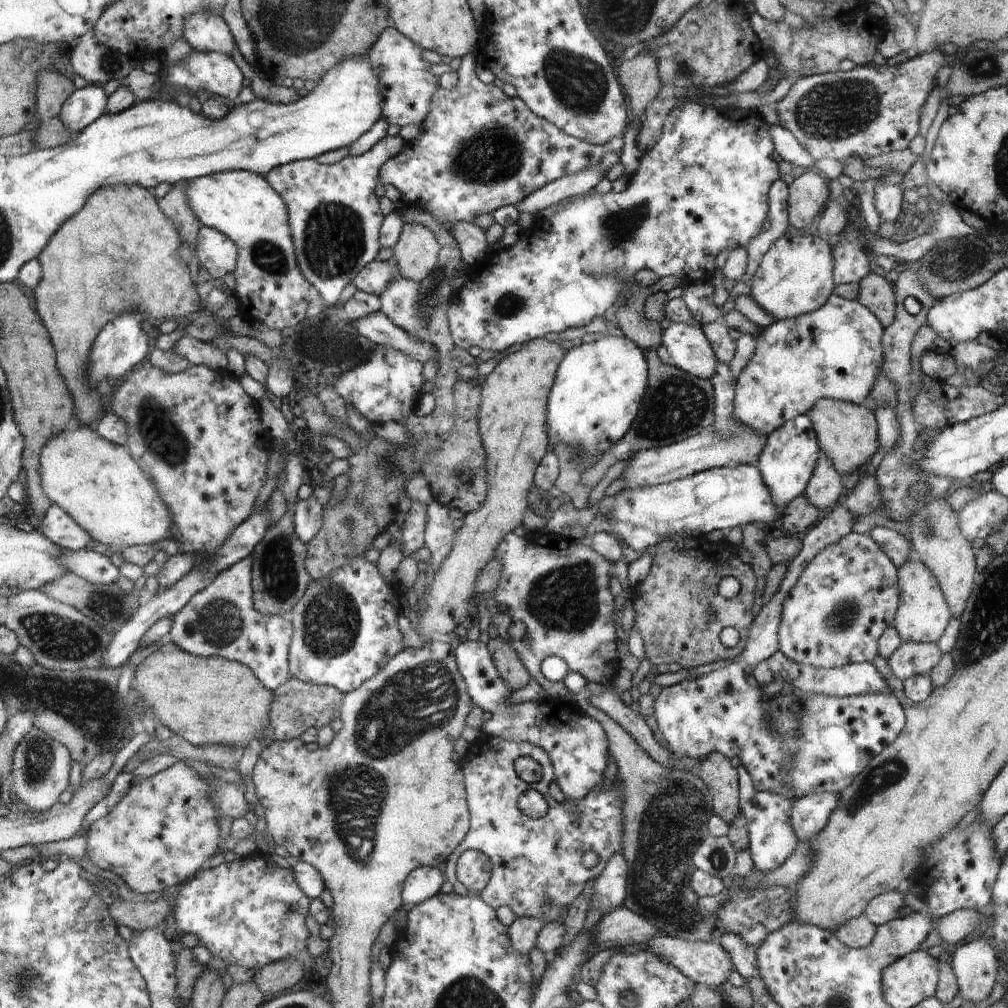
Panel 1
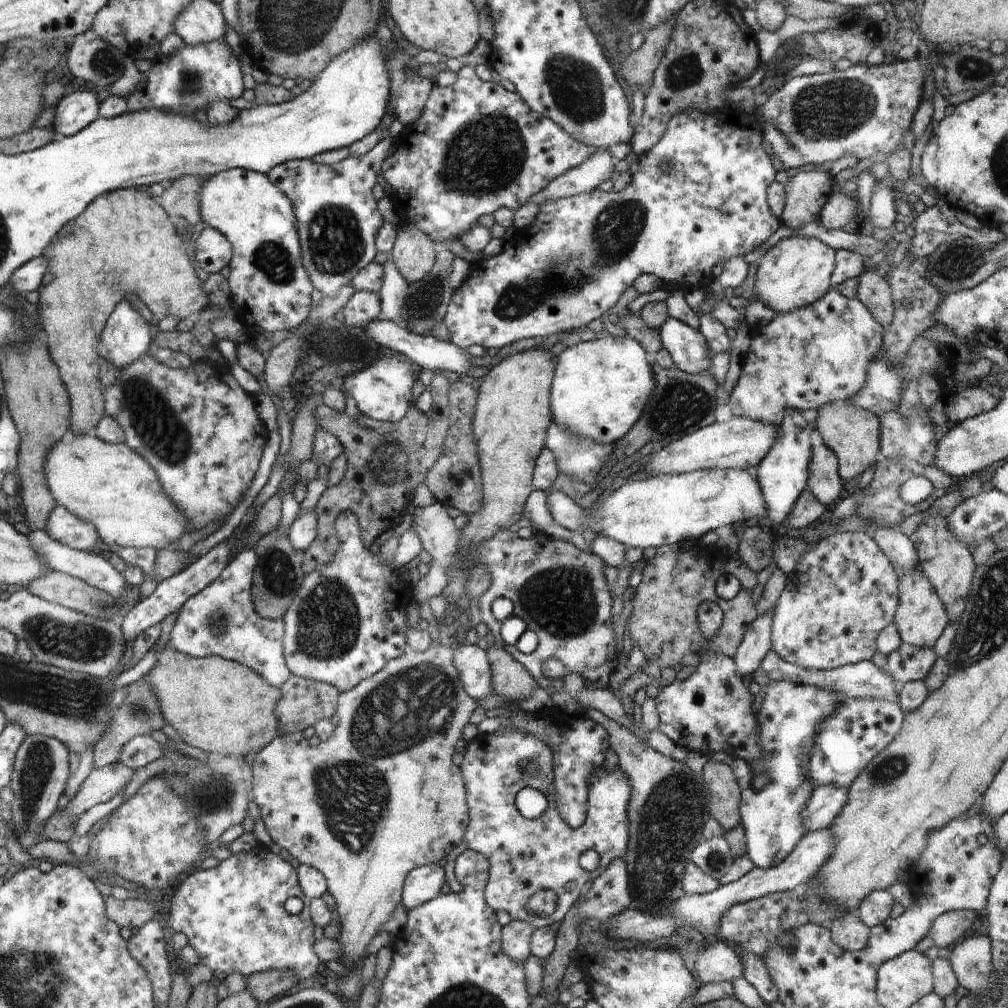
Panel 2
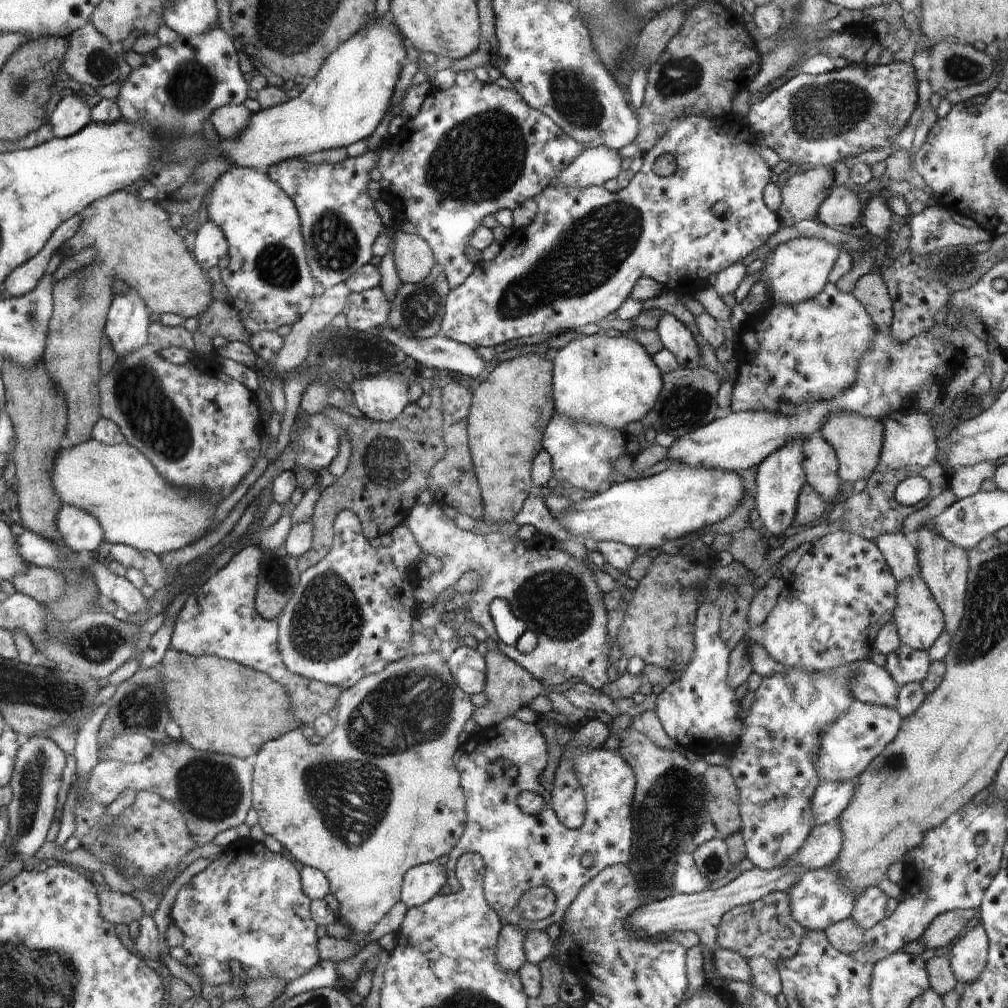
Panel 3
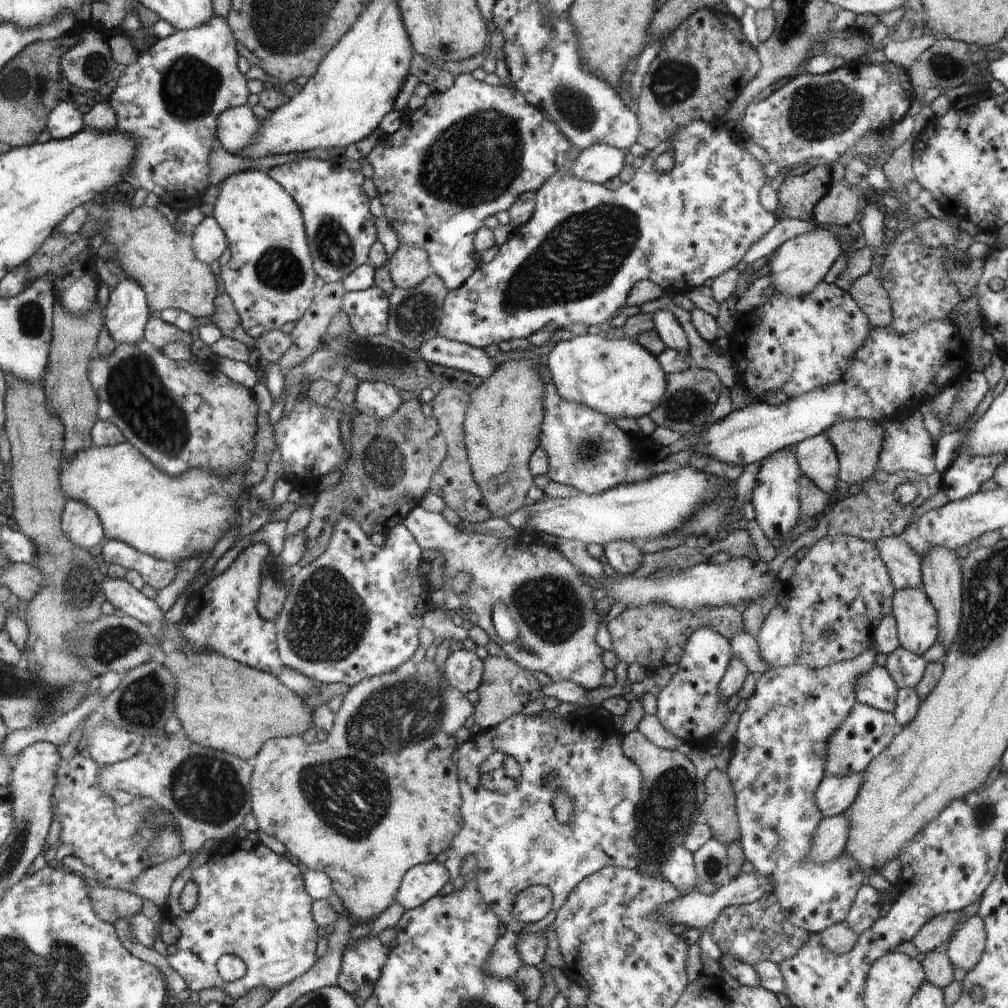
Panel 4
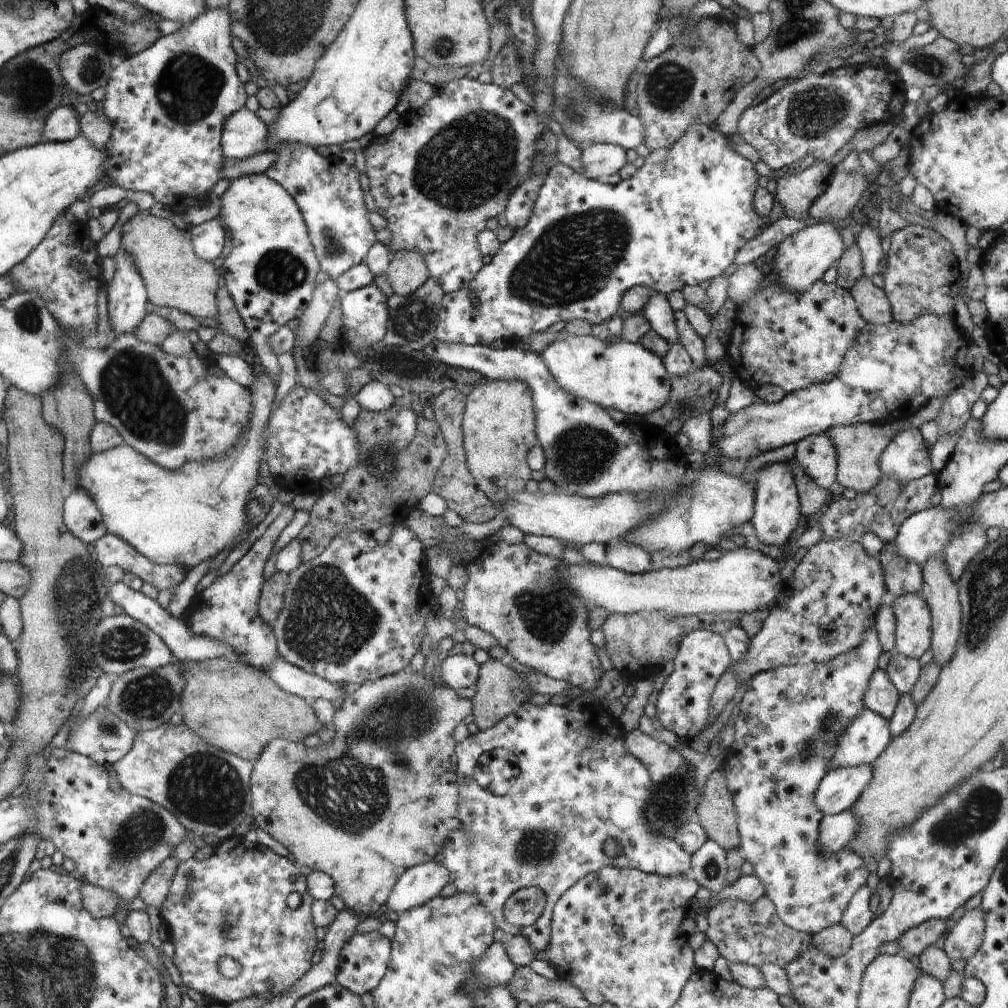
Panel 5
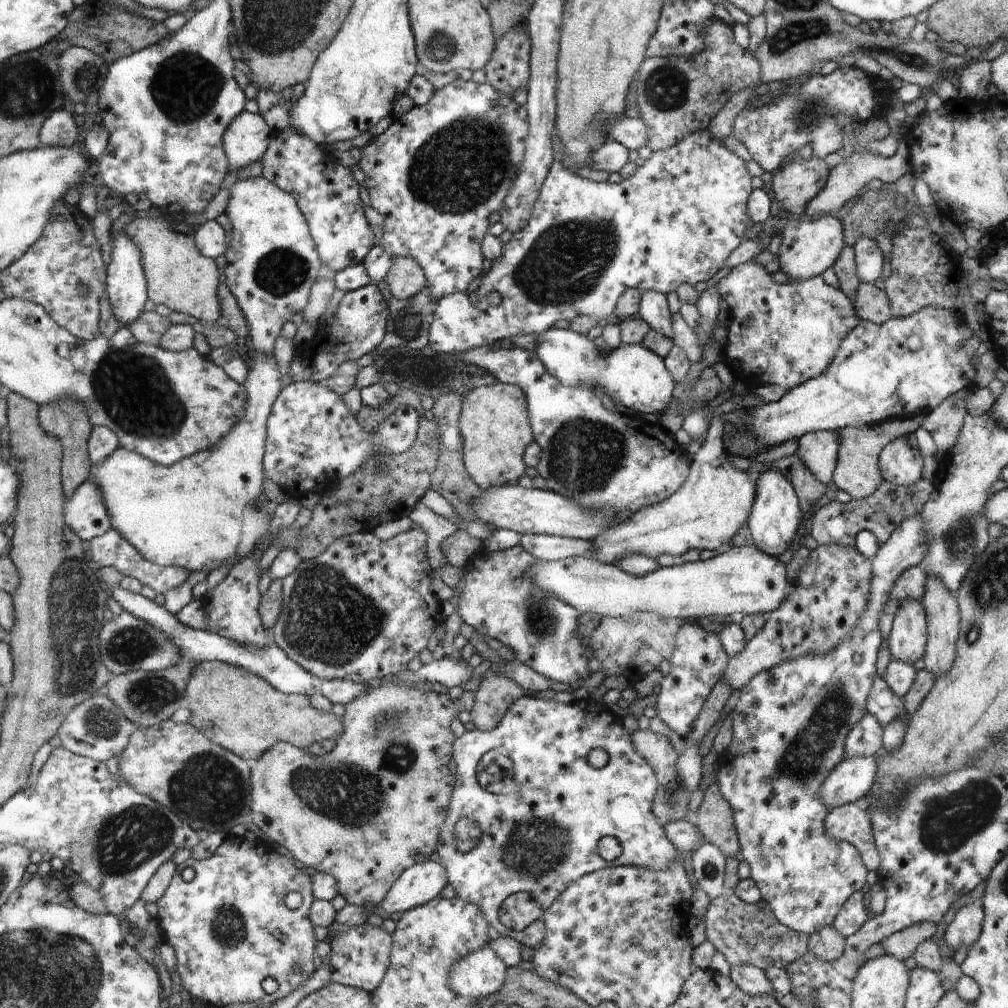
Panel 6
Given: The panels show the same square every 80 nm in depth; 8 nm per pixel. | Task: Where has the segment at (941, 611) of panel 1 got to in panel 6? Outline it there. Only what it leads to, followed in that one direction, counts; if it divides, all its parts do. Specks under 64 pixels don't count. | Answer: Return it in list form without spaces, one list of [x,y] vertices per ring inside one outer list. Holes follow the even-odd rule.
[[[914,599],[901,600],[888,637],[892,658],[907,663],[916,662],[925,654],[927,638],[927,618],[923,604]]]

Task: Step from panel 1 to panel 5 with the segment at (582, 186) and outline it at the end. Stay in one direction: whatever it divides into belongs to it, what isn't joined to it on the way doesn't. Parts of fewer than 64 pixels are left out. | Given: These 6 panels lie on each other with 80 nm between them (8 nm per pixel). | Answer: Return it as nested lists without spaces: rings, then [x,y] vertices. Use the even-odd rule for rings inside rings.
[[[594,143],[581,152],[580,167],[589,179],[603,182],[626,164],[626,151],[620,145]]]

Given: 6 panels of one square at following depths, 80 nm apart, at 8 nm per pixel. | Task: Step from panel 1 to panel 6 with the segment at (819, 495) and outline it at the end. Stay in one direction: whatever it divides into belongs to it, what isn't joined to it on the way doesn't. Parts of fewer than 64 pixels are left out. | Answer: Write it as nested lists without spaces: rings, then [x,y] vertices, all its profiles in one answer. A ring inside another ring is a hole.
[[[835,431],[809,432],[798,439],[797,455],[808,470],[827,486],[837,465],[839,438]]]

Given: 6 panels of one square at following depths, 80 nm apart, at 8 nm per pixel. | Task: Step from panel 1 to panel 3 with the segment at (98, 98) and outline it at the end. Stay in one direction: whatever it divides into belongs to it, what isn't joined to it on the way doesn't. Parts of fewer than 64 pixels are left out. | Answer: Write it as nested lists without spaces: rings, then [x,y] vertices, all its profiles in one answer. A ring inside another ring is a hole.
[[[80,94],[63,97],[57,103],[56,110],[49,119],[56,137],[75,135],[93,122],[93,116],[90,116],[90,106],[86,104],[84,98],[78,98]]]

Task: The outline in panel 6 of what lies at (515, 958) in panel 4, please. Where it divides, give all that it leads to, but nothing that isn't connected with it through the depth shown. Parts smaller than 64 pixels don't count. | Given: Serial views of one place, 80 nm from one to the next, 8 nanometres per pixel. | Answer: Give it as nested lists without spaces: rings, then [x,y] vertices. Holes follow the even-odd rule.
[[[488,945],[466,955],[451,970],[451,987],[463,997],[484,999],[493,995],[506,978],[507,966]]]

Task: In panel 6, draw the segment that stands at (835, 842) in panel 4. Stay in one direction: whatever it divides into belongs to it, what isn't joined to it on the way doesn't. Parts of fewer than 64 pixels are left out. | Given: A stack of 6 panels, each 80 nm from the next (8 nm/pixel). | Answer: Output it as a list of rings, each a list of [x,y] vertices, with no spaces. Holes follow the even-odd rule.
[[[850,803],[830,809],[825,816],[824,826],[833,840],[852,844],[869,871],[879,870],[881,858],[872,836],[871,820],[861,803]]]

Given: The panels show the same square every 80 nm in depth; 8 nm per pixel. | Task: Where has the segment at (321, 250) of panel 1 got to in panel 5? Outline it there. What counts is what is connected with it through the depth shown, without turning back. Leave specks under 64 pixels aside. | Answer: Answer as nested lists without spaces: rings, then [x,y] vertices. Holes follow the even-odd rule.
[[[287,143],[271,152],[278,153],[275,163],[265,172],[287,189],[302,213],[307,231],[320,264],[320,270],[335,281],[366,258],[370,247],[377,242],[375,230],[368,218],[369,210],[362,198],[359,171],[339,156],[324,157],[315,148]]]

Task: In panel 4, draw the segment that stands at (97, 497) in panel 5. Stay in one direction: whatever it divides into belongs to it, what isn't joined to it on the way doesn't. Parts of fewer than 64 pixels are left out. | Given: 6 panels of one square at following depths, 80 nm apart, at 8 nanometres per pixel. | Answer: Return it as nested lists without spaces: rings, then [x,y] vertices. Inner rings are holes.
[[[125,440],[111,447],[92,444],[74,459],[70,457],[63,470],[62,482],[69,499],[82,501],[97,512],[108,539],[124,541],[141,553],[178,564],[204,552],[212,552],[215,544],[235,525],[234,507],[242,493],[240,485],[244,473],[222,476],[192,469],[173,477],[153,465],[135,445]]]

